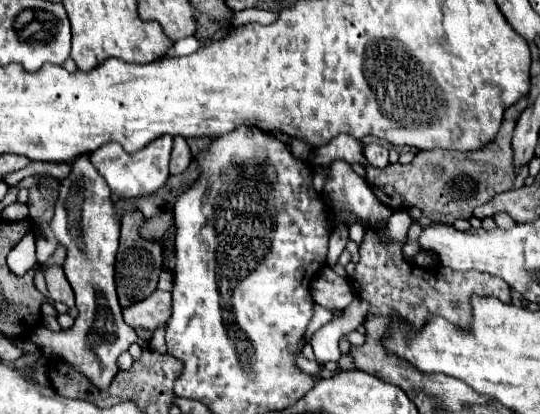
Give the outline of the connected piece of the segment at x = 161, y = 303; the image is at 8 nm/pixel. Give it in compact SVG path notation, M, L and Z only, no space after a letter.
M155 291L151 297L143 299L143 303L135 303L135 307L123 309L123 319L133 329L155 331L165 325L171 317L171 293Z

